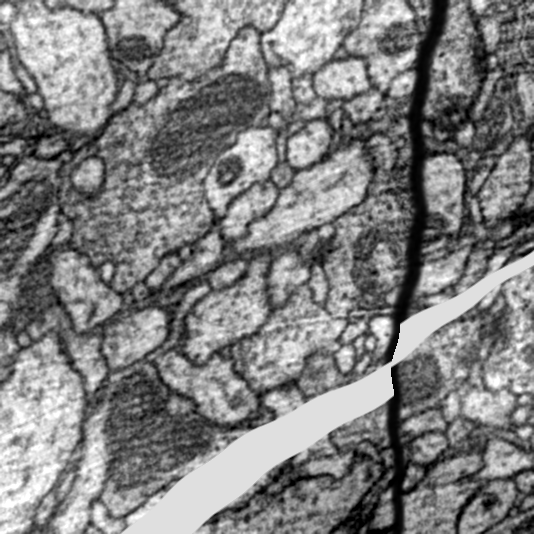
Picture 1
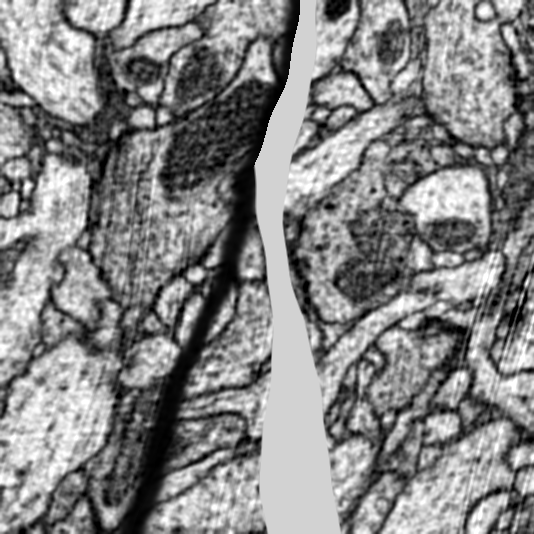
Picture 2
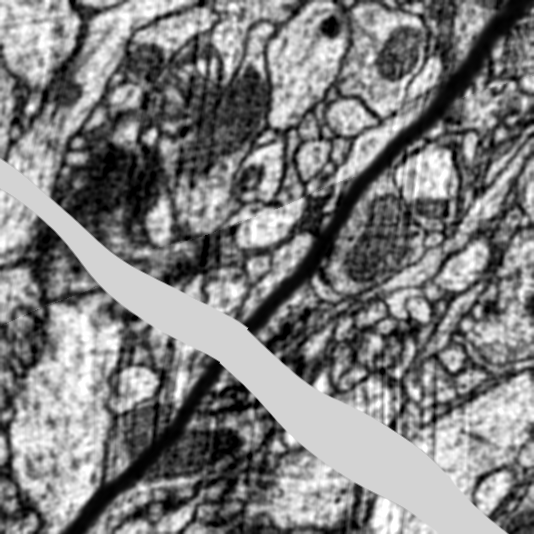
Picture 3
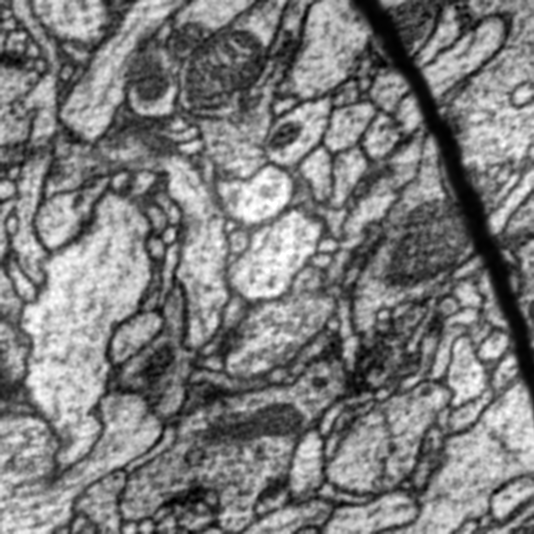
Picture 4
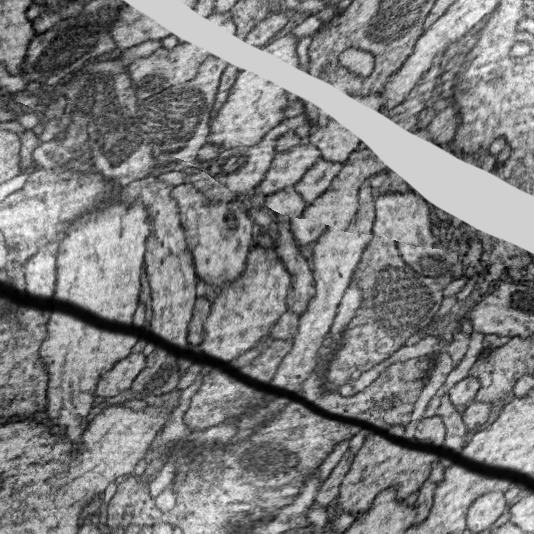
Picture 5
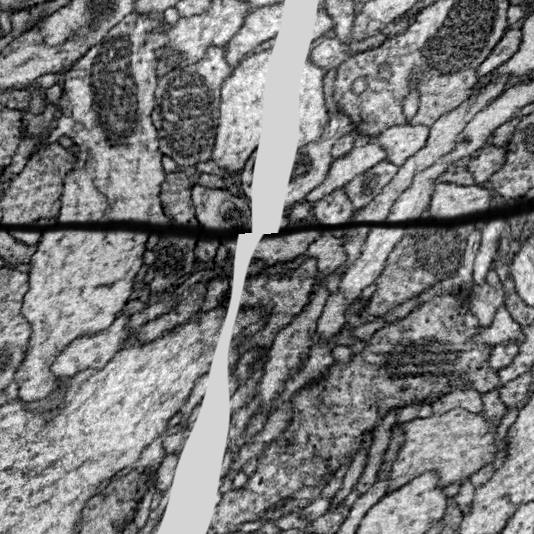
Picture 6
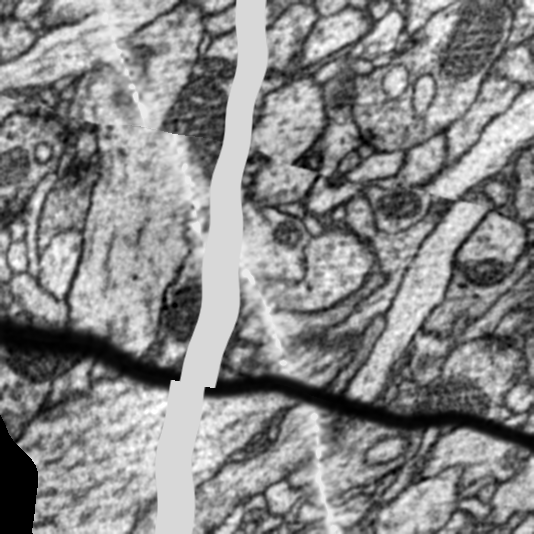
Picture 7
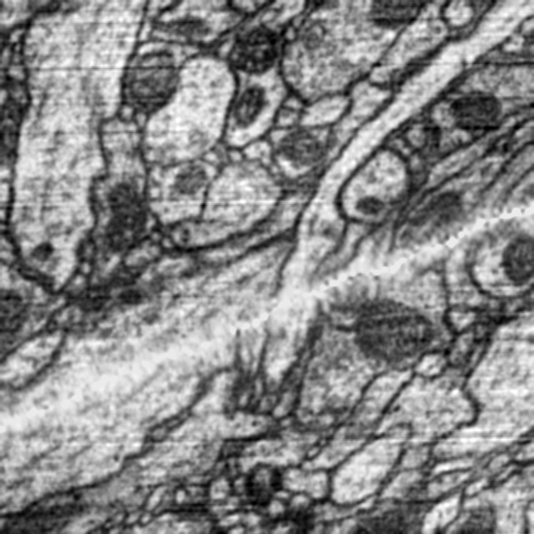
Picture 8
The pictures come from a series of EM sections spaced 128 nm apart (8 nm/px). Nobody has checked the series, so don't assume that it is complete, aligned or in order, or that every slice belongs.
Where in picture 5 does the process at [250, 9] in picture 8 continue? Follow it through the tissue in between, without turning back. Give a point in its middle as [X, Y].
[263, 33]

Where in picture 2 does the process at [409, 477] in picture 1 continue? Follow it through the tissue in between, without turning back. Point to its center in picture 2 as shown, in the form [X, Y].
[428, 458]

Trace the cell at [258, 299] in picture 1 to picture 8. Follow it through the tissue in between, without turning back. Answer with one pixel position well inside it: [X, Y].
[243, 195]

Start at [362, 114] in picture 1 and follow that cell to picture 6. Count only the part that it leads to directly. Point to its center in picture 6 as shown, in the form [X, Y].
[363, 190]

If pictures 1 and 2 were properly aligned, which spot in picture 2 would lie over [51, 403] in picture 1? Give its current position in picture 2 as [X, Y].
[61, 422]

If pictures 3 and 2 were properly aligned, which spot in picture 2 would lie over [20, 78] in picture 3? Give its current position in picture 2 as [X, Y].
[31, 91]

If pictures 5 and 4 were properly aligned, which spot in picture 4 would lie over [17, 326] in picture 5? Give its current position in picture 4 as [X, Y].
[1, 300]

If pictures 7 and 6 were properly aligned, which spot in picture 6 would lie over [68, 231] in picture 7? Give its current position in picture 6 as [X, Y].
[44, 212]

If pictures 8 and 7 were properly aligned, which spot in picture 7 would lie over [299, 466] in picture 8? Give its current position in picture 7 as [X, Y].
[361, 495]

